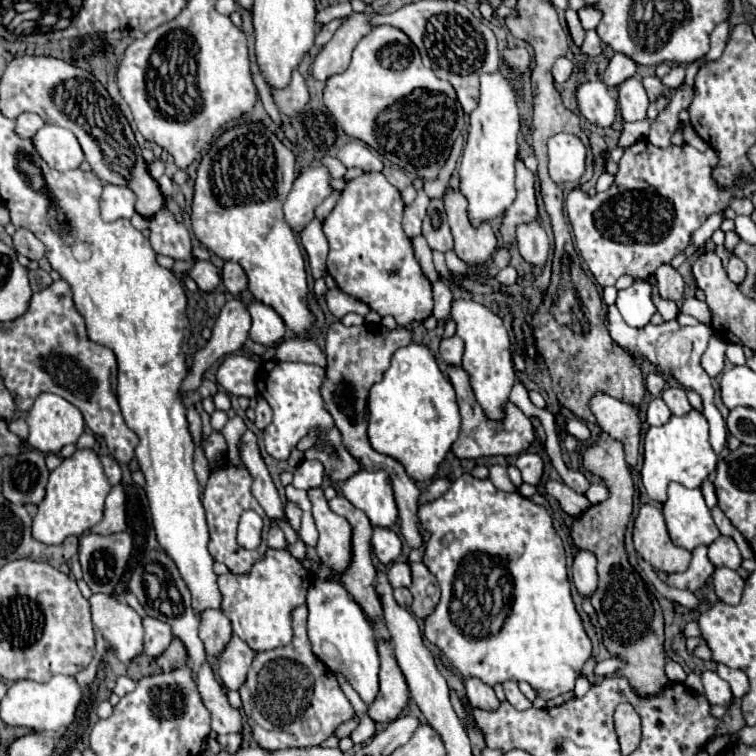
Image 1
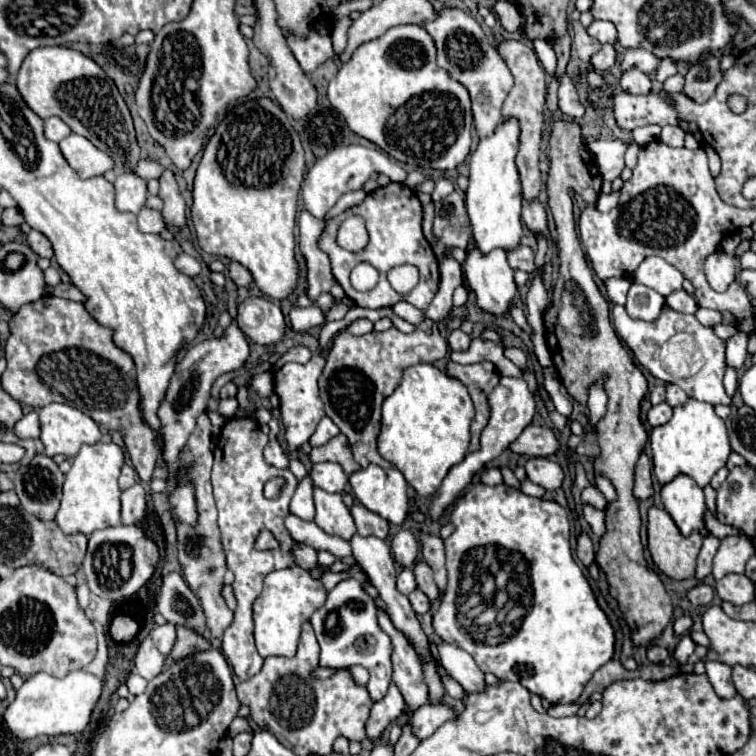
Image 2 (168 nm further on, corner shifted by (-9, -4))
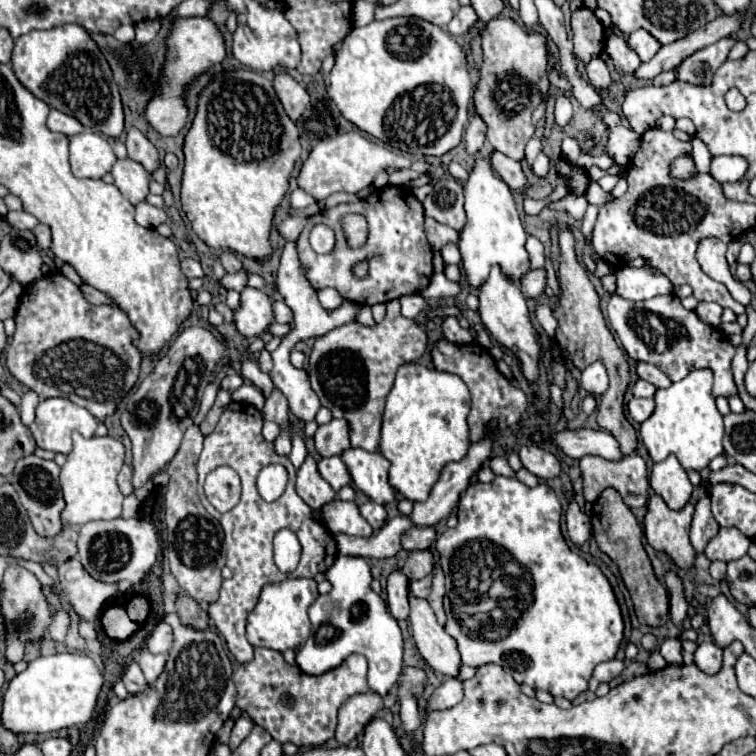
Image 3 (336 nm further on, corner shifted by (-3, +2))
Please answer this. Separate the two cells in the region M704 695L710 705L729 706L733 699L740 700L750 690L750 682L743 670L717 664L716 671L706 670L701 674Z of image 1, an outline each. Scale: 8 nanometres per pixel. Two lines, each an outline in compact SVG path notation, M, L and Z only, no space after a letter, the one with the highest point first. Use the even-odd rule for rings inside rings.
M717 664L715 672L730 686L733 699L742 699L750 690L749 678L743 670L728 668L725 664Z
M706 670L701 674L704 695L708 698L710 705L729 706L733 702L733 695L728 683L722 680L713 670Z

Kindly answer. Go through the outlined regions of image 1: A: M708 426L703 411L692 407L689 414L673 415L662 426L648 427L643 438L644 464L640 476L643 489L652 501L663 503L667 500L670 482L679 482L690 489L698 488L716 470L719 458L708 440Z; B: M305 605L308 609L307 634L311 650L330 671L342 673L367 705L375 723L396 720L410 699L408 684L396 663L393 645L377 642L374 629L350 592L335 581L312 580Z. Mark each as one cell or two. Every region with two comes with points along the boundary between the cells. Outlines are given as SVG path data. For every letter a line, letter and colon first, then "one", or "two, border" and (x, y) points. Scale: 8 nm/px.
A: one
B: two, border (378, 642), (376, 644), (379, 659), (378, 690), (375, 698), (367, 705)

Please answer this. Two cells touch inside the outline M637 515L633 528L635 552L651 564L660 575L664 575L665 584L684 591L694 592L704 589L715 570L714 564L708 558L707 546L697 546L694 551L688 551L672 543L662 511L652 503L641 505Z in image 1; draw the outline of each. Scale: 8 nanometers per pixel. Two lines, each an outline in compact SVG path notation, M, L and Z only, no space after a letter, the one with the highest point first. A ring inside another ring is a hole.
M644 503L637 515L633 528L635 552L660 575L685 572L691 562L691 551L672 543L660 508Z
M697 546L691 551L691 562L685 572L673 573L664 576L665 584L681 590L697 591L704 589L710 582L715 566L707 555L707 546Z

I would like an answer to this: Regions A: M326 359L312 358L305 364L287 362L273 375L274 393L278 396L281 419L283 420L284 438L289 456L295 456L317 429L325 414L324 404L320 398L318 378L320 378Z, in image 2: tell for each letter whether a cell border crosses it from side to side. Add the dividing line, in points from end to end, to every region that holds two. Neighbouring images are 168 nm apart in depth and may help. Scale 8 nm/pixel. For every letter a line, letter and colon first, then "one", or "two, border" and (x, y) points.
A: one

